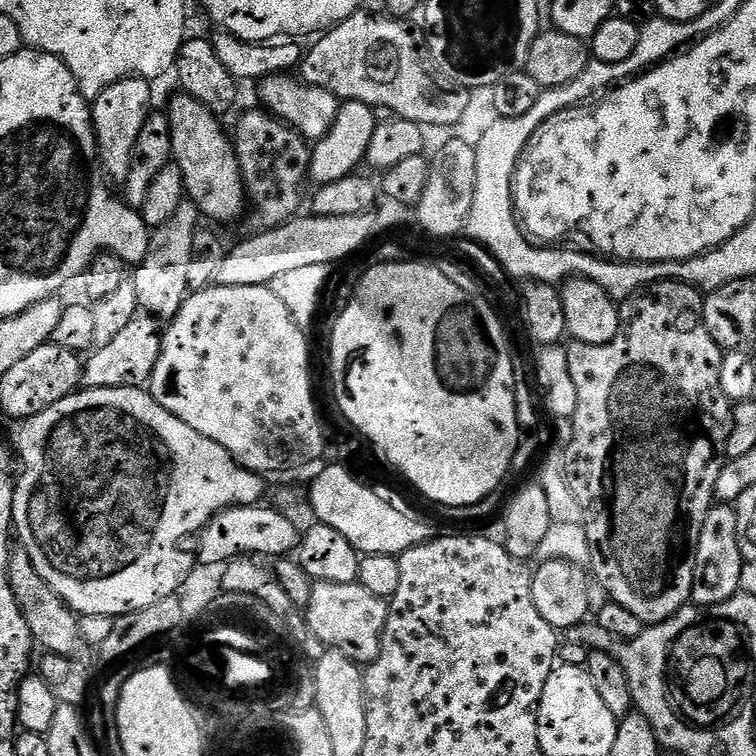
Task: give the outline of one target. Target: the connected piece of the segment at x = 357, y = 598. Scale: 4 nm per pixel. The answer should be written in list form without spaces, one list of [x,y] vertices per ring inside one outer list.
[[[315,581],[312,585],[310,602],[306,609],[308,615],[308,629],[311,635],[317,636],[329,649],[346,654],[346,658],[356,661],[361,666],[371,664],[374,658],[378,658],[380,645],[382,644],[382,634],[386,626],[388,617],[389,601],[378,598],[366,590],[366,586],[361,584],[339,584],[338,582]]]

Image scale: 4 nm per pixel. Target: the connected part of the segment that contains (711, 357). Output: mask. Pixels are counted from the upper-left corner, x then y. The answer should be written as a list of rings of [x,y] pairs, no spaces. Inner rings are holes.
[[[657,280],[630,294],[619,305],[620,329],[610,342],[605,344],[587,344],[572,340],[567,345],[570,362],[570,378],[574,378],[574,386],[578,386],[578,410],[571,422],[573,437],[569,448],[565,450],[564,476],[569,489],[578,498],[584,511],[582,523],[589,539],[590,572],[600,579],[602,587],[608,591],[607,599],[618,606],[626,606],[634,618],[643,624],[661,624],[674,618],[676,612],[689,607],[694,586],[694,570],[698,558],[698,534],[702,534],[702,522],[706,522],[706,514],[712,509],[716,500],[716,483],[718,474],[728,460],[726,442],[732,429],[733,401],[726,398],[722,390],[722,358],[724,352],[710,338],[710,330],[706,330],[704,321],[704,296],[700,289],[685,284],[683,280]]]

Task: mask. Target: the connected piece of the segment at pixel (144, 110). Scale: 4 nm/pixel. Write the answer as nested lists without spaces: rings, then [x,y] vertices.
[[[130,76],[110,85],[96,100],[91,101],[92,128],[96,132],[96,155],[103,175],[113,185],[123,186],[126,174],[130,174],[130,158],[134,154],[134,142],[150,114],[148,103],[152,100],[152,88],[147,79]]]

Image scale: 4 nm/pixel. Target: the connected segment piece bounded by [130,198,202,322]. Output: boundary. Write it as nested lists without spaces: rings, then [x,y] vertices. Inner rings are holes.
[[[185,198],[174,210],[174,216],[148,237],[146,258],[135,265],[130,279],[134,290],[138,290],[138,302],[147,315],[164,322],[171,322],[190,295],[190,262],[194,250],[194,234],[201,223],[202,213],[191,200]]]

